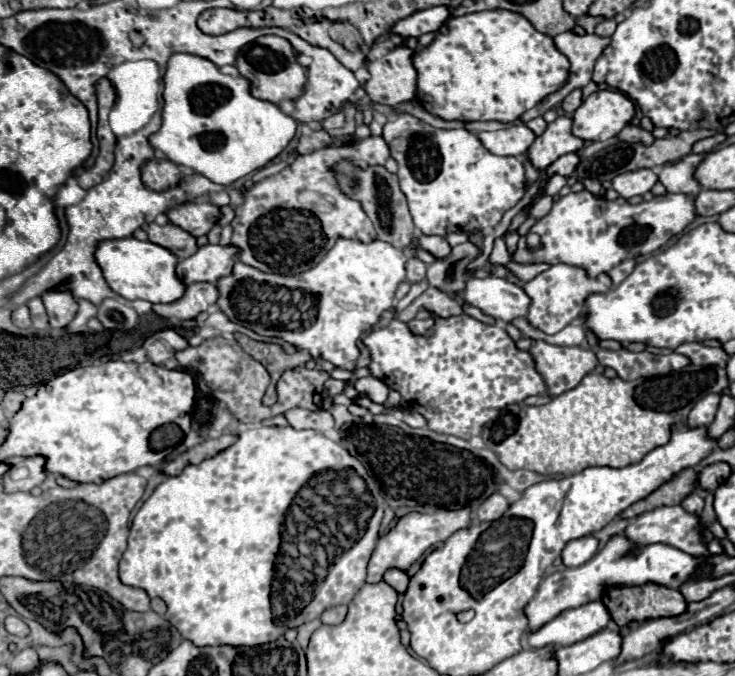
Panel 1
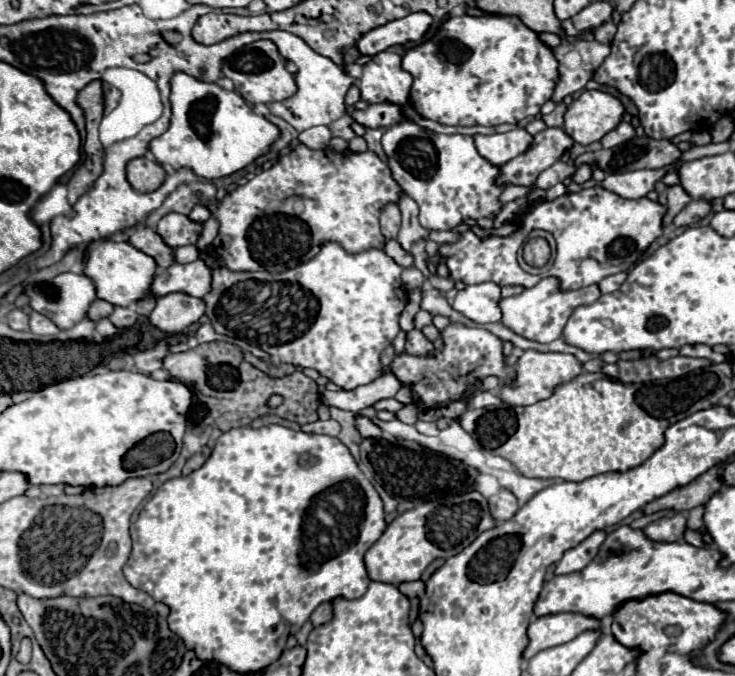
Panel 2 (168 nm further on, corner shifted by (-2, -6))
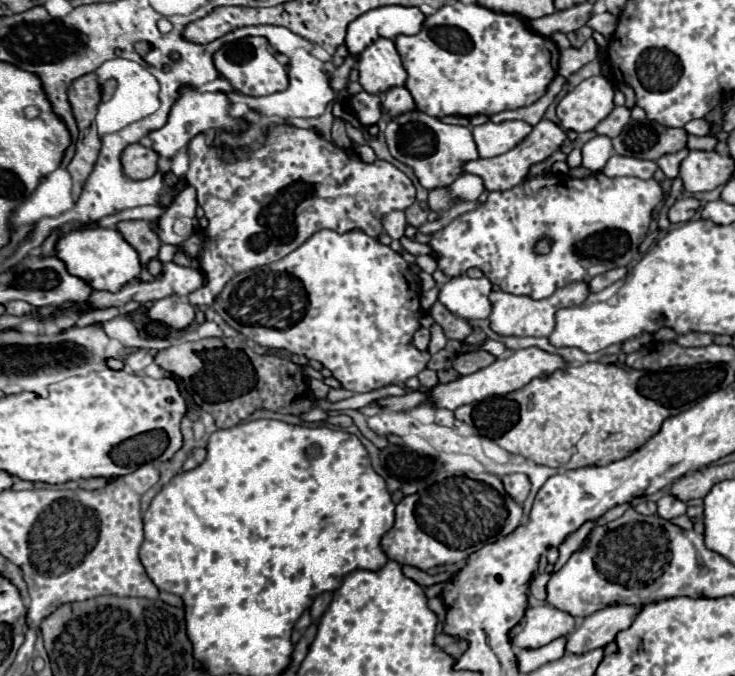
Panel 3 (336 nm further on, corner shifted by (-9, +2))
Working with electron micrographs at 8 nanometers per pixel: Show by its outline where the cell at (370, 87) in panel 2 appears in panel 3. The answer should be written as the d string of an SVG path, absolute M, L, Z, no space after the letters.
M379 38L363 50L359 62L359 84L369 94L383 94L393 86L403 86L407 72L393 40Z

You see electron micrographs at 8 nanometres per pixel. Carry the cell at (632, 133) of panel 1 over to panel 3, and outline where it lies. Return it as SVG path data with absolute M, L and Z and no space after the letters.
M623 106L623 108L615 108L603 122L597 124L595 132L597 132L597 134L605 134L605 136L609 136L609 138L619 136L629 120L631 120L631 110L629 110L629 108L625 108L625 106Z

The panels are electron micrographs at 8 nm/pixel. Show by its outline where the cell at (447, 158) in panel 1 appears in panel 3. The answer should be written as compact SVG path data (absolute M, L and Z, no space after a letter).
M411 110L399 118L391 118L385 128L385 138L391 156L403 162L405 166L413 168L415 176L419 178L419 184L427 190L451 186L461 174L465 174L463 166L467 162L479 160L471 128L445 124L439 118L427 116L419 110Z

